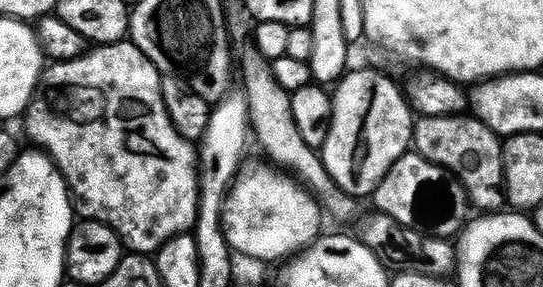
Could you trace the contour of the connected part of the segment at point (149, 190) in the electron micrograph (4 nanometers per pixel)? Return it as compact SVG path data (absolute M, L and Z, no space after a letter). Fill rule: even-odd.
M124 39L112 45L92 48L84 57L78 57L72 61L57 61L48 64L43 70L42 77L39 78L39 85L35 88L25 114L28 135L39 144L36 146L40 150L49 154L59 169L59 173L66 179L76 214L82 220L99 221L102 225L108 225L118 235L124 246L135 255L158 253L159 248L172 241L174 237L190 234L194 230L195 222L199 220L199 155L196 146L184 139L177 131L177 127L173 127L161 91L162 82L163 77L159 68L136 47L134 41Z

